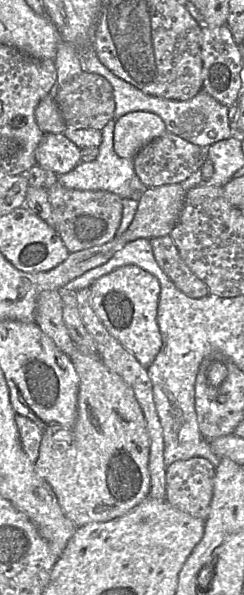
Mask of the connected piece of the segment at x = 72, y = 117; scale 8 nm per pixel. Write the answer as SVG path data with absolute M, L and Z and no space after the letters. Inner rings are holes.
M82 71L58 86L55 101L66 127L102 130L113 118L115 100L111 84L101 75Z

